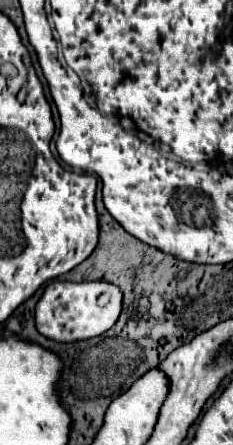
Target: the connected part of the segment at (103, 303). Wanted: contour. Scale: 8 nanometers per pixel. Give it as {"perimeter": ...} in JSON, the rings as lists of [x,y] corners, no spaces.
{"perimeter":[[[55,281],[45,287],[35,309],[37,331],[57,343],[75,343],[109,331],[121,313],[121,291],[105,281]]]}

